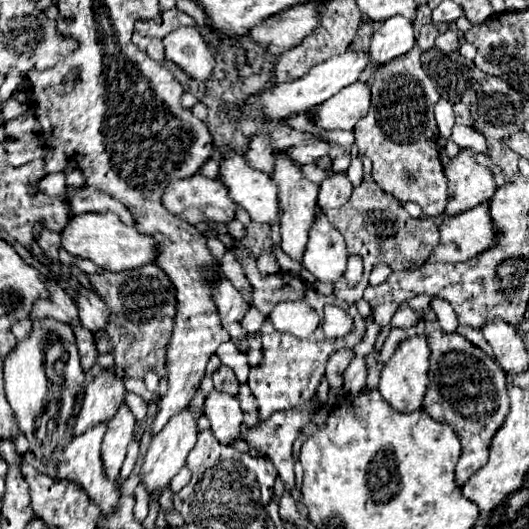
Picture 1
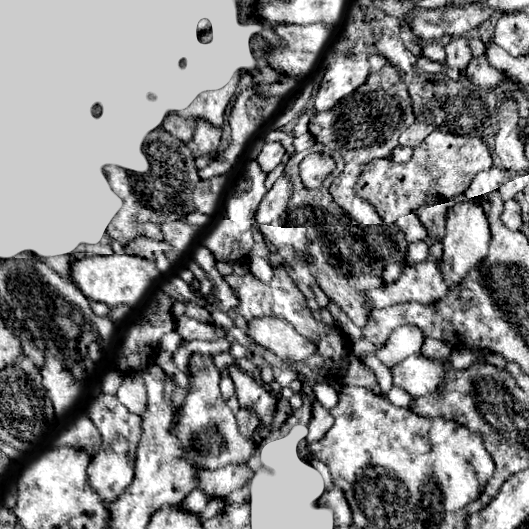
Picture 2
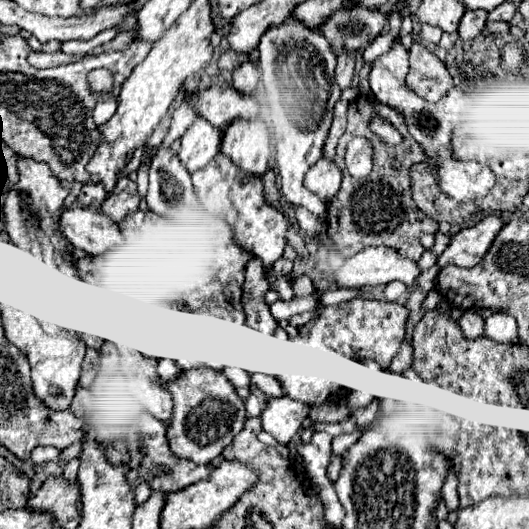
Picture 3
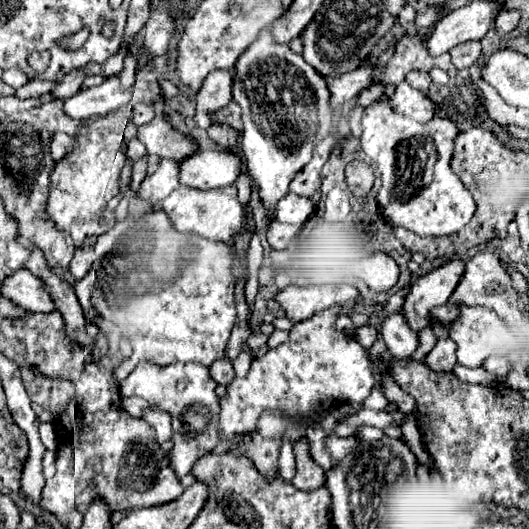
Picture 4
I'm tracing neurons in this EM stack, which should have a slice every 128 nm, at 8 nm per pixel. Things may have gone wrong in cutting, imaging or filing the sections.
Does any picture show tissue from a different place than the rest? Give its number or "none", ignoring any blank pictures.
none

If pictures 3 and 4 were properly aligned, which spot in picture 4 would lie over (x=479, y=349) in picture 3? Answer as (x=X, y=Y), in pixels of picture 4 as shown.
(x=463, y=386)

